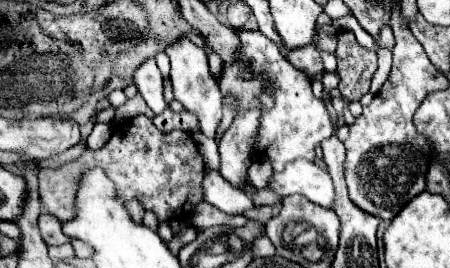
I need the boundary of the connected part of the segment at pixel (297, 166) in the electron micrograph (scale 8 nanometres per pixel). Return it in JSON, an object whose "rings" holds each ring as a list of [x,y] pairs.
{"rings":[[[294,160],[284,172],[274,174],[270,180],[270,188],[282,198],[302,194],[322,208],[334,208],[336,192],[328,170],[308,160]]]}

